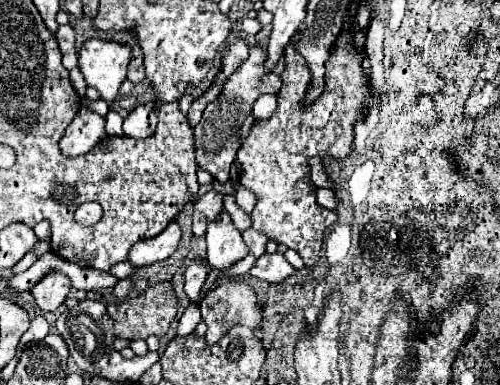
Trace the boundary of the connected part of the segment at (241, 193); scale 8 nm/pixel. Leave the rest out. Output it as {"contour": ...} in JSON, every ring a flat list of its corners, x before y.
{"contour":[[239,186,235,194,237,205,248,214,251,214,256,205,256,196,250,190]]}

